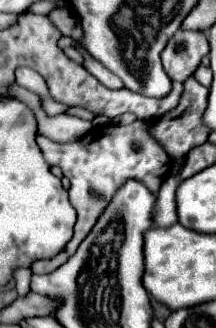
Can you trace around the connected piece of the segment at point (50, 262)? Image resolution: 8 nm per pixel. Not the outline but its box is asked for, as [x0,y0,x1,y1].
[32,121,172,273]

